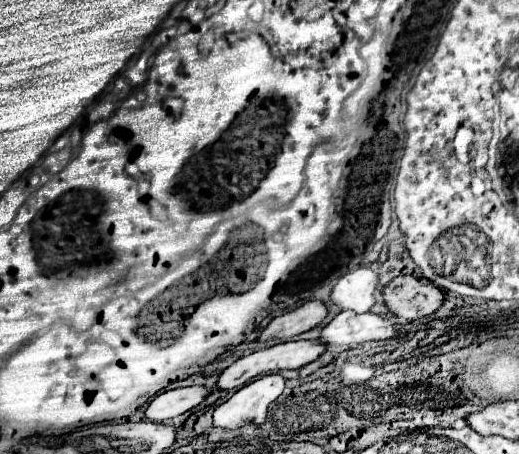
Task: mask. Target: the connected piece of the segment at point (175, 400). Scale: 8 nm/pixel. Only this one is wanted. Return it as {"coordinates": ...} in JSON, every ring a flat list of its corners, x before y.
{"coordinates":[[181,387,181,389,159,393,153,397,153,401,145,405,145,415,149,421,159,423,191,413,197,407,201,407,205,399,213,395,213,391,215,389,207,389,207,387]]}

